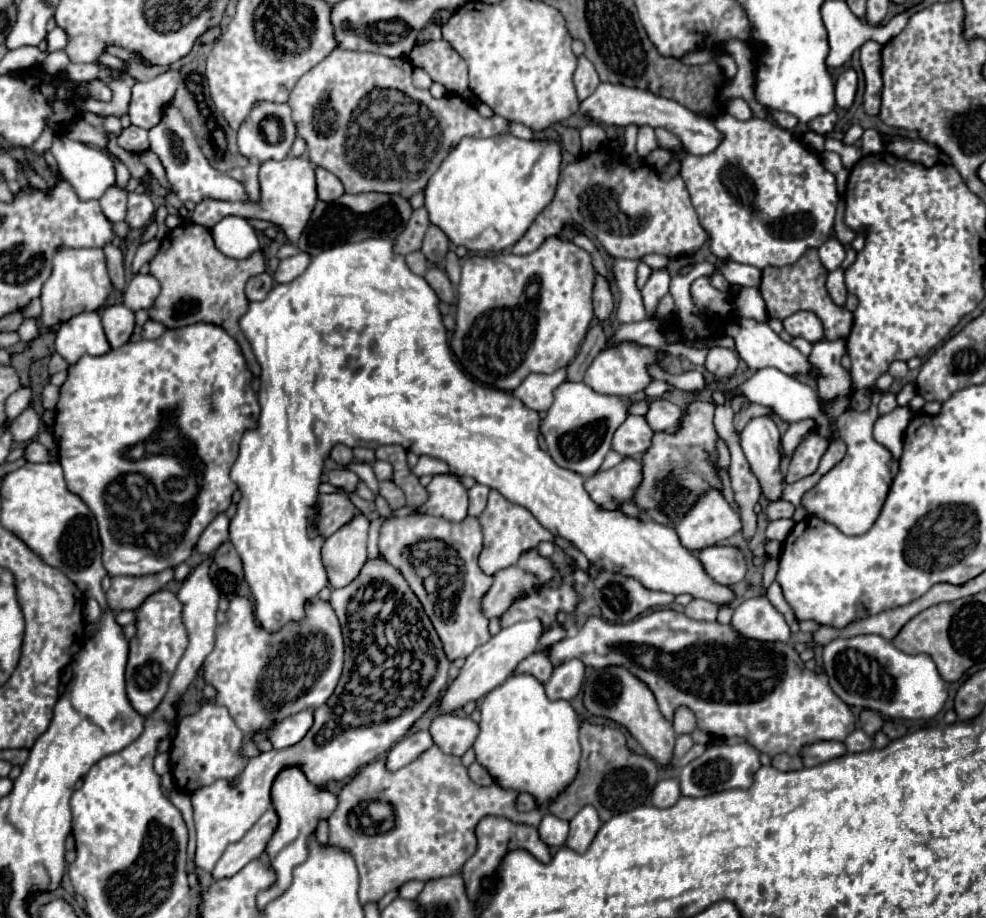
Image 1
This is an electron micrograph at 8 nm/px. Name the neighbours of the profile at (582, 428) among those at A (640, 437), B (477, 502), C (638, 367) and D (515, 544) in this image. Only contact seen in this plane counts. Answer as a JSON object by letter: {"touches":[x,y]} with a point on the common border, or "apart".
{"A":{"touches":[615,431]},"B":"apart","C":{"touches":[602,393]},"D":"apart"}

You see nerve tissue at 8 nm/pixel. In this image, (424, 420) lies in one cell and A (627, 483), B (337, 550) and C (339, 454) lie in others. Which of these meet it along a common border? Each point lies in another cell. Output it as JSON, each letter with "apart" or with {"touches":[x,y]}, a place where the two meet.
{"A":{"touches":[594,500]},"B":{"touches":[323,563]},"C":{"touches":[335,445]}}

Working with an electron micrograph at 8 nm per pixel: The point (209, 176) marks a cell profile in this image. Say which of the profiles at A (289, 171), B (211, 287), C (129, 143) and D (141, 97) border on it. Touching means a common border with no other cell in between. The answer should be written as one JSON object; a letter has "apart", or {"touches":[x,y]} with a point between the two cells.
{"A":{"touches":[222,199]},"B":"apart","C":{"touches":[148,138]},"D":{"touches":[160,116]}}

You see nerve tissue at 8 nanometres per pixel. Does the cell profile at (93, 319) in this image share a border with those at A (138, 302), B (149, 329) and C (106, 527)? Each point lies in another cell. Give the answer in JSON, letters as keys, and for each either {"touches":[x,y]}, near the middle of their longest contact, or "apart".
{"A":"apart","B":"apart","C":{"touches":[90,355]}}

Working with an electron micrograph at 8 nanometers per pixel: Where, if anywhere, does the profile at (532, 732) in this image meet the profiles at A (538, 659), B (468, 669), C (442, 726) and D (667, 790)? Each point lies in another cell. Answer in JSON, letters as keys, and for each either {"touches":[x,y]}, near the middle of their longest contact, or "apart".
{"A":{"touches":[530,675]},"B":{"touches":[495,687]},"C":{"touches":[477,735]},"D":"apart"}

